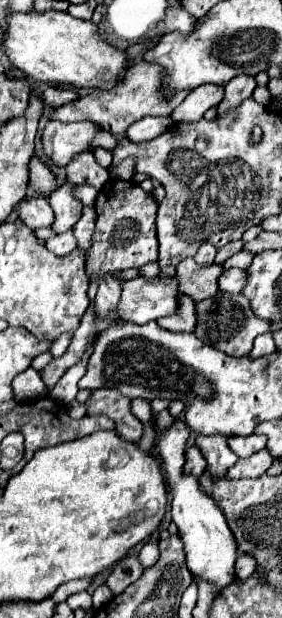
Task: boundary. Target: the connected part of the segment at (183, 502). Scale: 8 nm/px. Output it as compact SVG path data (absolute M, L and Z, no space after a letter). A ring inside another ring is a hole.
M175 421L173 427L161 435L161 441L157 443L163 467L167 473L167 479L173 489L173 503L171 503L171 515L179 529L179 537L183 539L185 553L187 553L187 567L203 581L209 581L213 585L211 595L219 597L225 587L229 587L235 581L235 561L237 561L237 547L235 539L227 527L227 521L223 519L223 513L215 505L215 501L205 495L199 487L197 477L183 475L181 467L185 463L185 443L189 437L189 429L185 423Z

